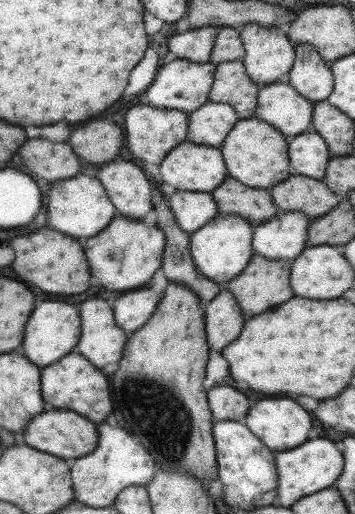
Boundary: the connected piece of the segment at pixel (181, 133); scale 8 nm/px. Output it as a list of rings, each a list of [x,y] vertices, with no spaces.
[[[135,105],[125,113],[125,145],[135,159],[159,165],[173,147],[186,141],[188,114],[182,111],[159,109],[151,105]]]

